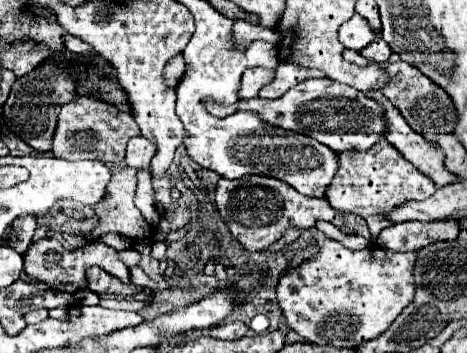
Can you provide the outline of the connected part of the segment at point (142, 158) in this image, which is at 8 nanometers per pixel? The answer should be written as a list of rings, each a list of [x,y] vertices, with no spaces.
[[[137,136],[131,138],[131,142],[127,144],[127,156],[125,156],[125,164],[135,168],[135,170],[145,170],[151,162],[155,154],[155,144],[147,142],[147,138]]]

